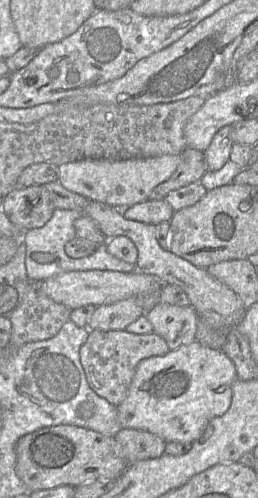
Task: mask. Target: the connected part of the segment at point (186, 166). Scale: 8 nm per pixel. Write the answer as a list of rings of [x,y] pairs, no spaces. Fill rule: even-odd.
[[[186,147],[180,154],[174,173],[151,191],[148,200],[164,200],[169,192],[199,182],[205,172],[206,161],[203,152]]]

